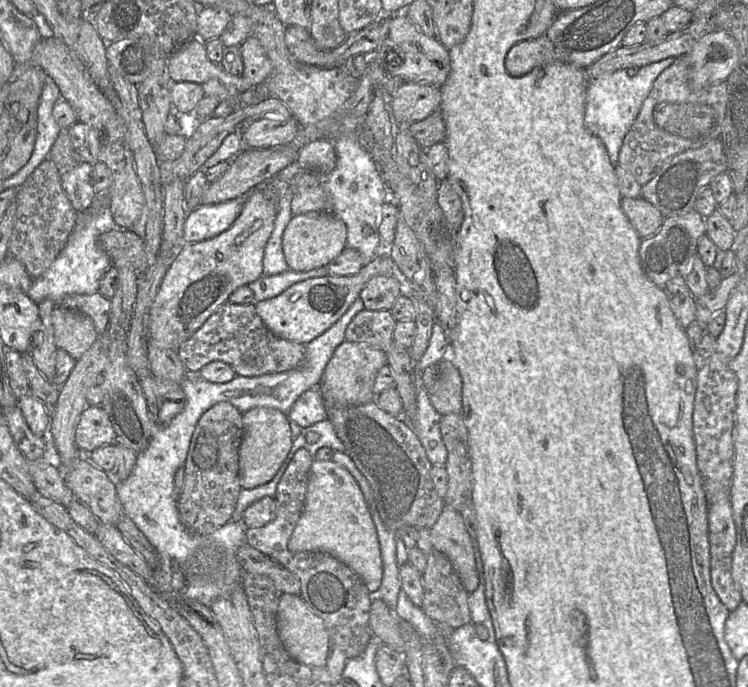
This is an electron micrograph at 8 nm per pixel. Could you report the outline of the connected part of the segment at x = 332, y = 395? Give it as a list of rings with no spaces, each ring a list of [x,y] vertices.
[[[344,341],[334,351],[317,387],[326,404],[357,406],[375,400],[373,386],[378,371],[387,363],[387,356],[380,348],[363,343]]]

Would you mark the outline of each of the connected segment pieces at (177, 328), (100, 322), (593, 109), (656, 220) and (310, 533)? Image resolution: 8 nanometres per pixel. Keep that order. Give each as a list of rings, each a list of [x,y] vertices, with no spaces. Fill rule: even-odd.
[[[261,189],[249,191],[239,215],[229,228],[214,237],[191,243],[182,243],[168,267],[155,296],[149,317],[148,334],[152,344],[177,350],[217,310],[228,301],[231,293],[263,275],[263,253],[274,228],[277,208],[269,202]]]
[[[98,292],[93,294],[68,295],[57,306],[76,310],[89,316],[98,335],[104,334],[107,331],[111,300]]]
[[[669,57],[638,69],[620,69],[589,82],[586,91],[585,126],[593,135],[601,139],[614,167],[618,165],[623,139],[637,118],[654,81],[663,70],[673,64],[675,59]]]
[[[622,197],[621,207],[641,239],[655,235],[665,219],[659,210],[643,197]]]
[[[313,460],[303,511],[288,548],[293,552],[321,551],[333,555],[362,578],[370,593],[381,585],[383,565],[370,509],[354,477],[332,460]]]

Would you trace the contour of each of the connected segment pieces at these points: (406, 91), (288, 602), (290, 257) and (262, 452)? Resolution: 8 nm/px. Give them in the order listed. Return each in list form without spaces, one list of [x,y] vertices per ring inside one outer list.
[[[403,83],[393,94],[390,110],[400,125],[410,125],[439,110],[440,88],[426,83]]]
[[[283,593],[277,609],[276,627],[281,643],[289,656],[298,663],[325,667],[331,644],[328,631],[300,595]]]
[[[306,212],[293,215],[282,235],[282,249],[286,264],[293,271],[308,271],[326,266],[346,245],[346,225],[332,212]]]
[[[252,408],[242,415],[243,437],[239,447],[239,480],[243,489],[268,483],[287,457],[293,438],[287,415],[275,408]]]

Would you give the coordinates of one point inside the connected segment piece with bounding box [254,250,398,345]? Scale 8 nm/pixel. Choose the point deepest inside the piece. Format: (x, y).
(306, 309)

